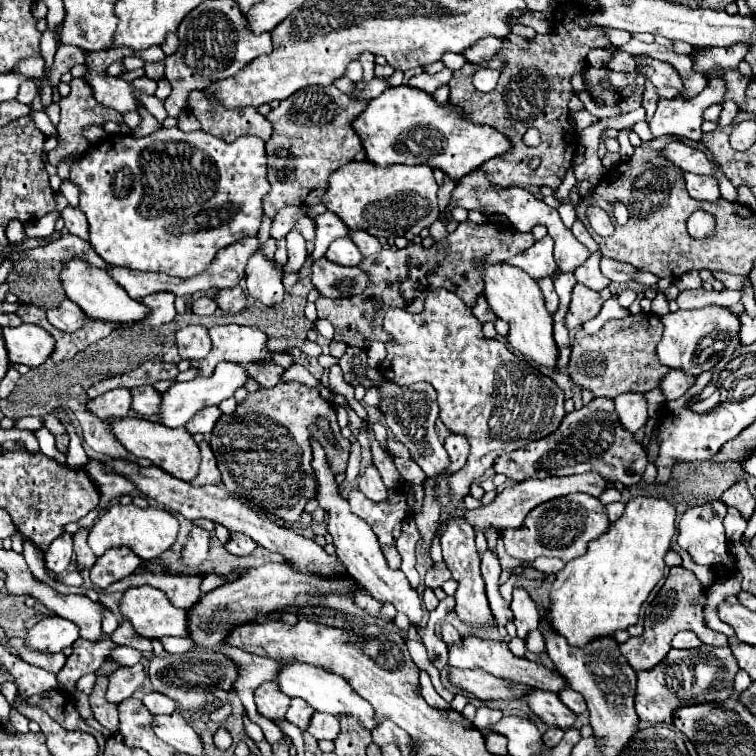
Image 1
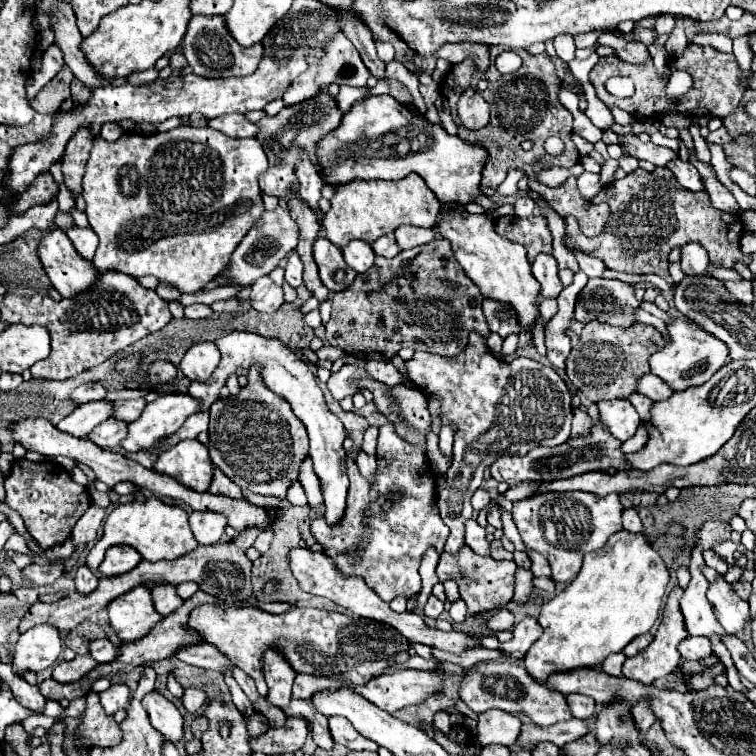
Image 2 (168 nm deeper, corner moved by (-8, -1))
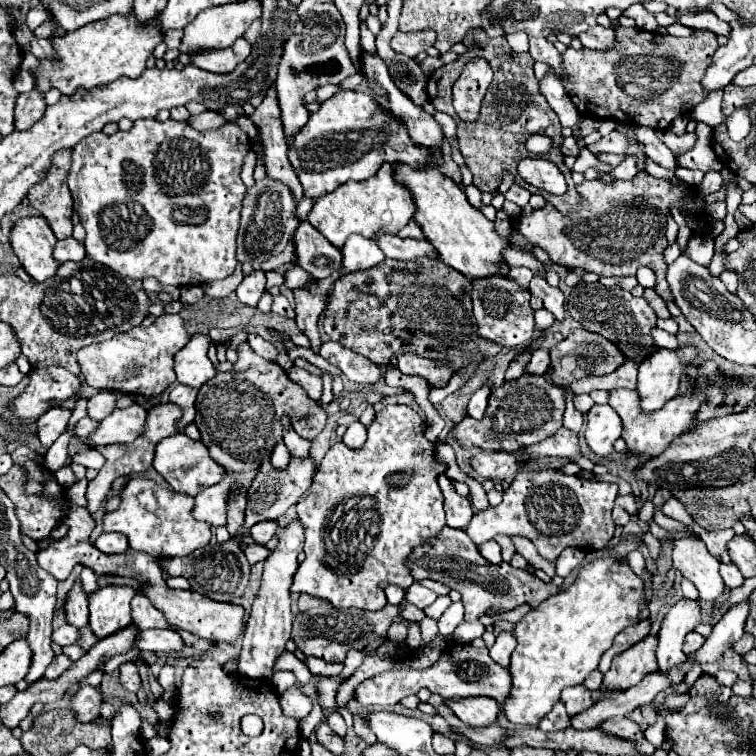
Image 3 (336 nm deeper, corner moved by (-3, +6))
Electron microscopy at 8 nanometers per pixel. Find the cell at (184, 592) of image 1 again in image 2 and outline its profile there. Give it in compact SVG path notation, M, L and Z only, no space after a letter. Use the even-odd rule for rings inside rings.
M170 583L156 585L152 589L152 595L154 595L154 605L162 615L174 613L184 603L184 599L176 593L176 585L170 585Z

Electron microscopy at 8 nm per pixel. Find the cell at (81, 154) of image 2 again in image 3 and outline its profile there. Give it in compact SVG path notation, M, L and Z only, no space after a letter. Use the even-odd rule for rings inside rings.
M71 150L55 152L53 166L49 166L45 180L41 180L41 184L33 186L27 194L31 206L35 210L39 210L41 216L49 222L57 240L69 238L73 234L73 224L71 224L73 200L71 200L71 192L65 184L69 166L71 166Z

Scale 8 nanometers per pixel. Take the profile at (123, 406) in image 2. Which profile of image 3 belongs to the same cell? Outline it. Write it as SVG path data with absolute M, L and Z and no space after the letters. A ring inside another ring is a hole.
M99 392L93 398L89 398L89 402L87 402L89 418L103 420L105 416L109 416L115 408L115 400L117 400L117 394L111 394L111 392Z

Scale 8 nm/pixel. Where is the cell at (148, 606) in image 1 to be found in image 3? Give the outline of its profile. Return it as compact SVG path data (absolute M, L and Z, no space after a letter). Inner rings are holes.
M105 586L105 588L99 588L87 596L87 600L89 600L89 626L99 640L131 624L129 602L133 596L135 596L135 590L131 586Z

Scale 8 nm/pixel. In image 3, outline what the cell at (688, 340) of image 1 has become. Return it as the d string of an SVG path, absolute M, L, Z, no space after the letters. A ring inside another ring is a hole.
M687 346L679 350L655 350L645 362L639 364L637 394L641 408L649 414L665 406L679 388L679 376L685 372L687 364L697 358L697 350Z

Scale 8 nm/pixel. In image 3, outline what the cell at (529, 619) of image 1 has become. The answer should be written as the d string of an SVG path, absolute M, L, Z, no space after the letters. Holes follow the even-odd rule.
M503 632L503 634L497 636L493 648L489 650L489 656L493 658L493 662L497 662L497 664L501 664L503 668L507 668L515 644L517 644L517 642L515 642L515 638L511 636L511 632Z

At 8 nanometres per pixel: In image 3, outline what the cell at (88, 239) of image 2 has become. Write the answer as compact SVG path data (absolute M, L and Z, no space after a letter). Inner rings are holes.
M65 238L65 240L59 240L55 244L55 250L53 250L53 256L59 264L65 264L65 262L77 262L85 256L85 246L79 244L75 238Z

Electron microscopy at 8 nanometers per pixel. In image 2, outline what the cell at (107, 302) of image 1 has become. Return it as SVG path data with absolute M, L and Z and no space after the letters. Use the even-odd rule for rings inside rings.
M54 229L42 237L38 255L52 285L64 297L80 295L98 281L100 273L94 269L94 263L74 251L74 245L62 229Z

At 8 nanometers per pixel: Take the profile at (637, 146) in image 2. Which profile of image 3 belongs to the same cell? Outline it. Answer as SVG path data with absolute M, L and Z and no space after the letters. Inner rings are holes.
M613 130L609 136L603 136L599 142L595 142L595 144L589 144L587 148L589 148L589 152L593 152L595 156L597 156L597 154L603 154L603 152L625 154L627 140L625 140L625 136L621 136L617 130Z

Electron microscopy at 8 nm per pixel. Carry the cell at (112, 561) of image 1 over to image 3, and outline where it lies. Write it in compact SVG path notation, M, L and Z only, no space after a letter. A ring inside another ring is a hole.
M103 532L95 540L95 546L105 554L121 554L129 548L129 542L127 542L125 534L107 534L107 532Z

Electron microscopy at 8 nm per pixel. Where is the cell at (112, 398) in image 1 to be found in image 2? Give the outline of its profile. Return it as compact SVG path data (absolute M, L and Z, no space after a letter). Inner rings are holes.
M90 401L80 405L74 413L64 417L56 427L64 433L70 433L74 437L86 437L98 423L110 419L110 401Z

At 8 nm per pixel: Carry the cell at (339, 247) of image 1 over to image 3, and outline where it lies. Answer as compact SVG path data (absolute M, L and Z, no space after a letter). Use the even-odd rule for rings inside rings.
M351 234L345 242L345 246L341 248L343 254L343 268L347 272L355 272L355 270L365 270L371 268L373 264L381 264L381 260L385 260L385 254L381 252L381 248L377 246L375 240L363 238L359 234Z

